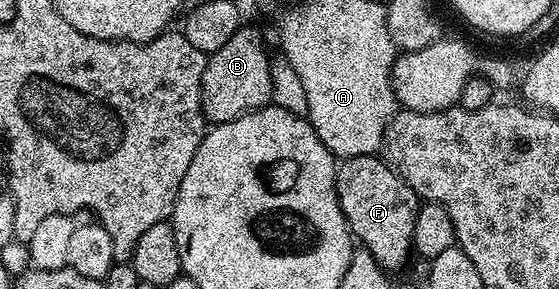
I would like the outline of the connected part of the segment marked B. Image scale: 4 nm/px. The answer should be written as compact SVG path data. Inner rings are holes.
M247 25L240 26L221 49L207 55L205 73L201 77L201 105L208 124L228 123L251 111L260 111L272 102L271 60L258 29Z

